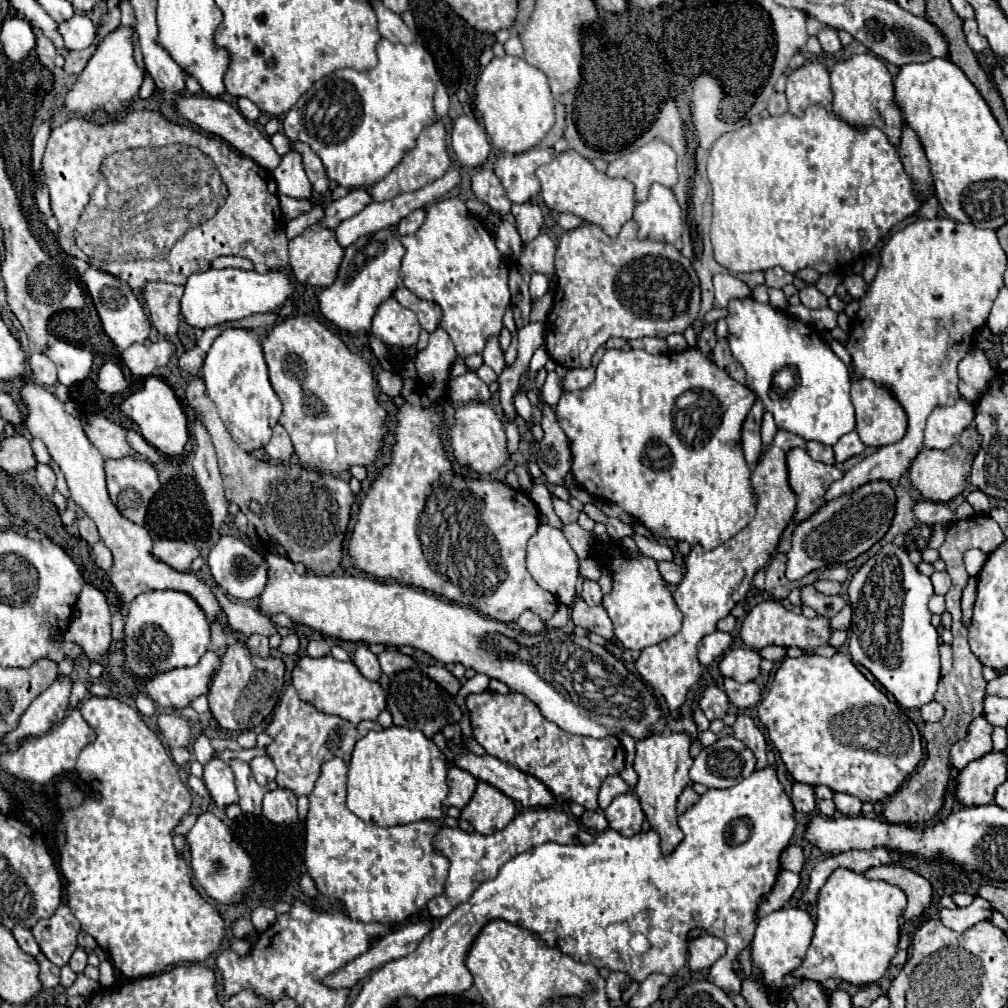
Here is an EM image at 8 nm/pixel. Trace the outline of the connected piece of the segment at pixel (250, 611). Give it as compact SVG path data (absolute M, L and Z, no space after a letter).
M207 584L211 588L211 592L215 594L215 598L219 600L221 608L225 610L227 618L229 618L229 626L245 636L251 634L265 634L271 636L275 632L275 626L271 624L269 616L265 616L263 612L247 606L247 604L233 604L231 600L227 600L227 594L217 586L217 584Z

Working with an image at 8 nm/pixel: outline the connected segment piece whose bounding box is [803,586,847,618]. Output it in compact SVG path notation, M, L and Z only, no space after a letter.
M805 586L803 588L803 604L811 606L817 614L833 618L847 602L837 594L837 596L827 596L817 592L813 586Z

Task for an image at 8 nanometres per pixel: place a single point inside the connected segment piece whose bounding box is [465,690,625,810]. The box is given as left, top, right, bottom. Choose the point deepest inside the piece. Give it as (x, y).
(511, 728)

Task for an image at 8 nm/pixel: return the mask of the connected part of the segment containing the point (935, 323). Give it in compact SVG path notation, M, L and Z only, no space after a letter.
M951 218L917 220L899 228L891 240L885 244L881 254L881 264L869 292L859 300L861 308L853 318L851 334L847 340L847 350L853 356L859 378L869 378L891 386L895 398L907 412L907 432L903 440L877 448L875 454L863 458L845 476L833 482L825 492L825 502L859 490L871 480L887 480L897 484L901 474L911 466L913 458L923 446L923 430L929 414L943 404L953 404L959 398L957 392L957 364L975 344L979 330L987 322L993 300L1003 286L1003 274L1007 268L1007 256L997 240L995 230L975 228L973 224L961 224Z

